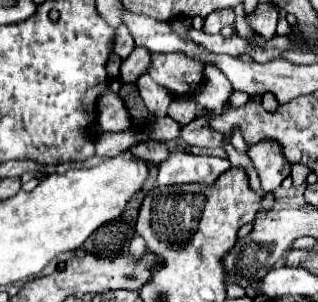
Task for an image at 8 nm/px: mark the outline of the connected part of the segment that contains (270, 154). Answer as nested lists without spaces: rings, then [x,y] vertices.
[[[271,139],[255,143],[255,147],[249,149],[249,157],[261,177],[261,187],[265,193],[277,189],[281,181],[289,175],[283,173],[285,169],[291,167],[283,159],[283,147],[279,147],[279,143],[271,143]]]

